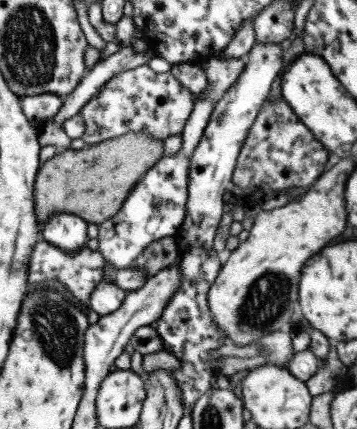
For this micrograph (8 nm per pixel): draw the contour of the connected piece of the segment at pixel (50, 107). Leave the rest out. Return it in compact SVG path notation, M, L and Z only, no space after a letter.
M50 92L20 98L24 115L36 128L41 127L47 119L53 118L60 111L63 100L64 98Z

